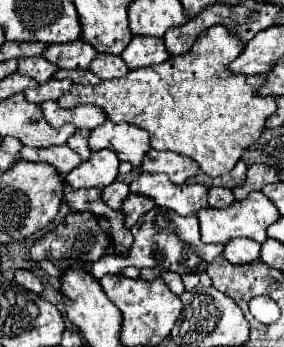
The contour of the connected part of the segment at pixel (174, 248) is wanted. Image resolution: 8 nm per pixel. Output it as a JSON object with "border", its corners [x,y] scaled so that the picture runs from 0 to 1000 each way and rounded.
{"border":[[[539,599],[518,617],[504,617],[482,646],[468,651],[468,709],[454,738],[370,738],[327,755],[320,790],[349,807],[370,790],[419,790],[447,767],[475,772],[567,772],[567,778],[602,778],[623,790],[687,790],[715,784],[715,772],[764,744],[785,726],[778,703],[715,703],[701,686],[701,640],[694,622],[630,622],[609,617],[602,605],[567,605]]]}

